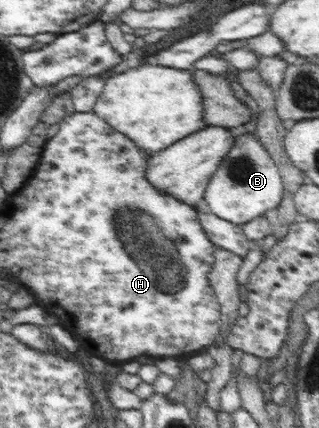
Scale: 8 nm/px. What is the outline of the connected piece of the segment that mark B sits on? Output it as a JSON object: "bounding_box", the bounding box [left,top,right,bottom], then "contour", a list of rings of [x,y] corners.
{"bounding_box":[203,126,285,226],"contour":[[[246,126],[236,131],[231,150],[208,183],[203,205],[213,215],[240,226],[278,207],[285,189],[285,182],[270,152],[260,142],[255,128]]]}

